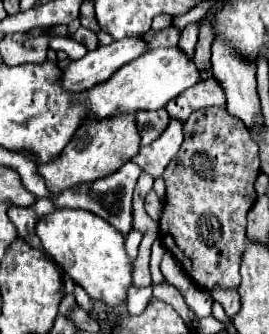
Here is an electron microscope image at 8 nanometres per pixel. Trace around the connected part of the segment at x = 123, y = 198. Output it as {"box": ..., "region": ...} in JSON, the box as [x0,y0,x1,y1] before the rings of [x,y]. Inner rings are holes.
{"box":[52,161,142,237],"region":[[[128,161],[114,175],[108,175],[94,183],[84,183],[84,185],[66,189],[62,195],[56,195],[56,199],[52,199],[52,201],[56,207],[72,207],[72,209],[90,211],[90,213],[102,217],[104,221],[108,221],[112,227],[116,227],[126,237],[132,231],[132,191],[134,191],[134,185],[136,185],[136,179],[140,173],[142,173],[142,169]]]}

